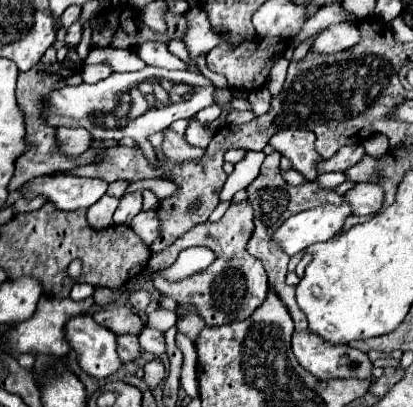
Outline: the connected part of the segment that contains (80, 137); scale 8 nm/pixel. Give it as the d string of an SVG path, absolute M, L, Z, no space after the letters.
M58 127L56 129L56 143L58 143L58 151L64 155L82 155L84 151L88 151L92 137L86 129L66 129L66 127Z

